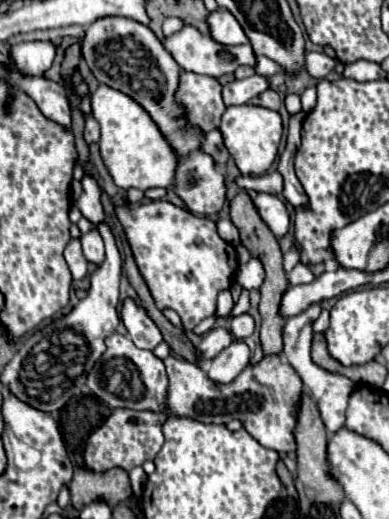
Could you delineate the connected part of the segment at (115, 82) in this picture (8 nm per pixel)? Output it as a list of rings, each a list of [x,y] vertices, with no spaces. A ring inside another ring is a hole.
[[[107,16],[85,28],[81,54],[101,84],[131,96],[149,112],[171,148],[177,152],[179,166],[175,174],[175,192],[187,204],[189,212],[197,216],[215,216],[225,204],[225,178],[213,158],[199,150],[201,132],[197,128],[187,130],[181,118],[183,110],[173,102],[173,92],[179,84],[179,64],[175,64],[155,32],[137,20]]]

